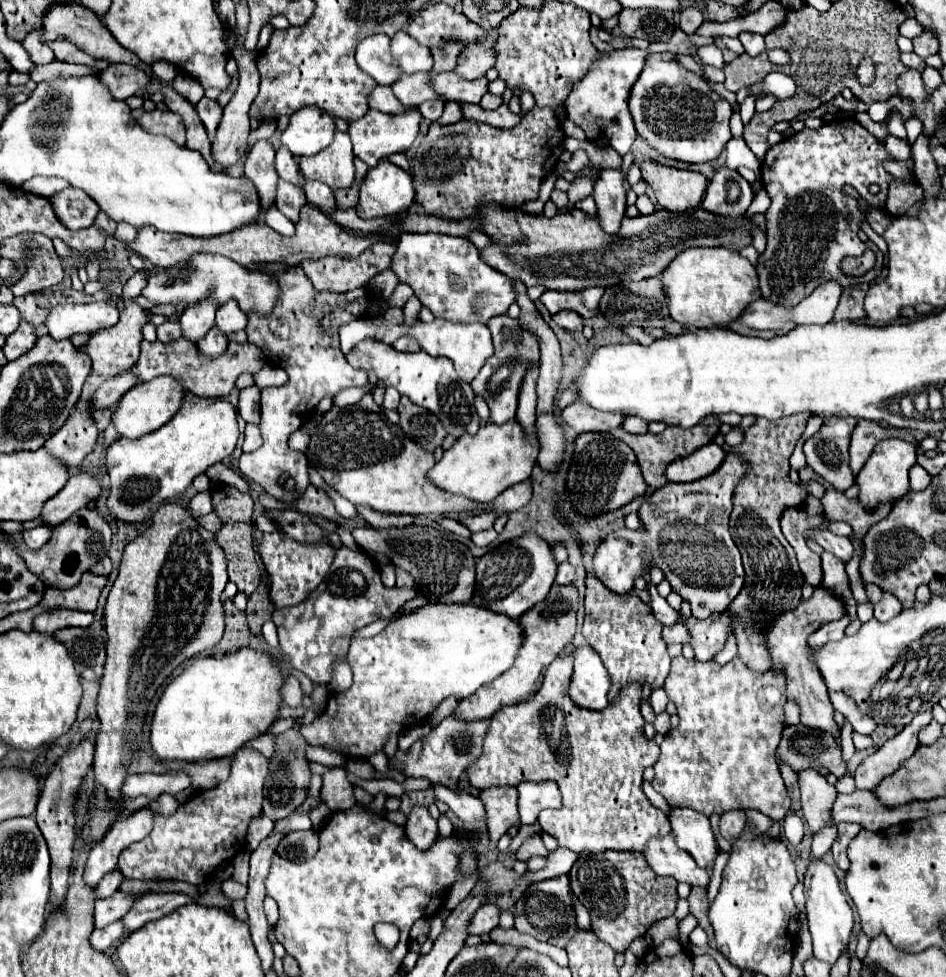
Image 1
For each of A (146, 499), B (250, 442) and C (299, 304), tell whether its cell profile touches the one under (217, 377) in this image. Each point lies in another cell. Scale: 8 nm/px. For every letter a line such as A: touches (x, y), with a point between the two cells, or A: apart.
A: touches (203, 397)
B: apart
C: touches (259, 348)

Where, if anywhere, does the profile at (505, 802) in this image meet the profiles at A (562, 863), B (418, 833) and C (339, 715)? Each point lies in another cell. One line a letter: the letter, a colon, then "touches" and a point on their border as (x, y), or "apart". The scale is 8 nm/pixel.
A: apart
B: apart
C: apart

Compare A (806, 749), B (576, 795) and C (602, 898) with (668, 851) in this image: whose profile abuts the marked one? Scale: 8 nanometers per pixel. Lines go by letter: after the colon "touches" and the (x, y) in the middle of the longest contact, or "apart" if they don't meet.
A: apart
B: touches (654, 838)
C: touches (655, 871)

